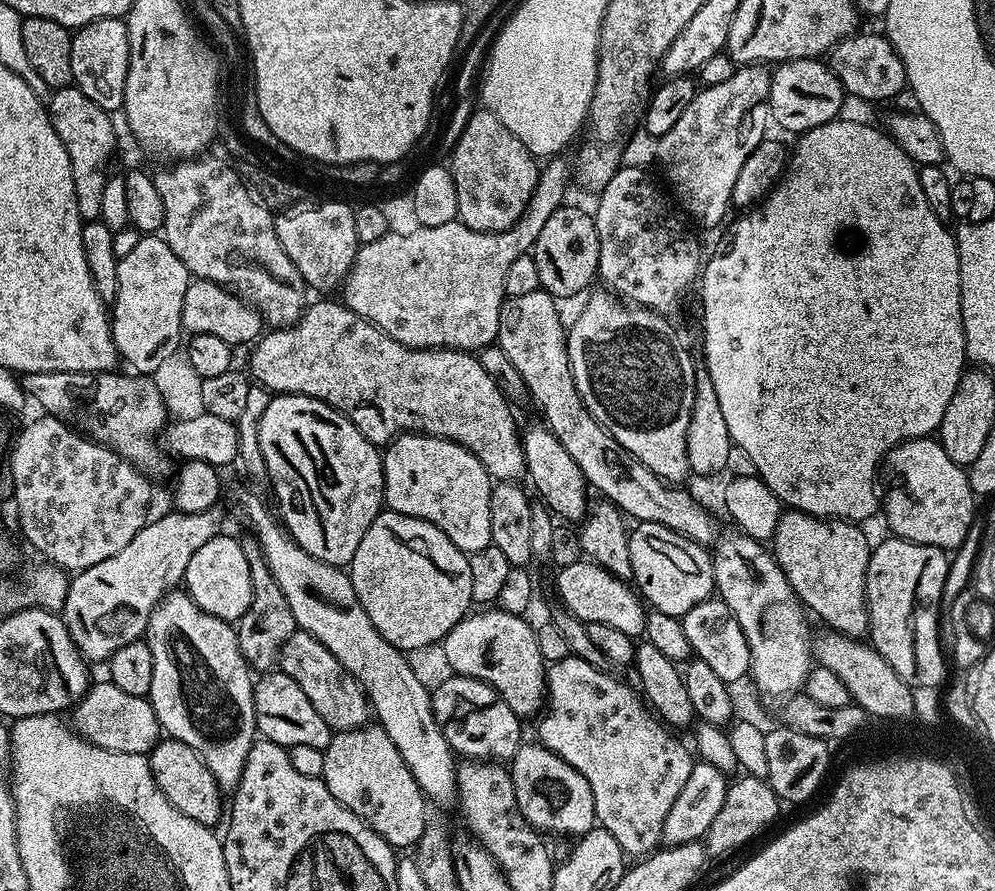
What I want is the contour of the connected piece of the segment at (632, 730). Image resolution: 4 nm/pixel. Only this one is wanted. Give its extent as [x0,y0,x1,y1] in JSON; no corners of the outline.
[535,654,694,858]

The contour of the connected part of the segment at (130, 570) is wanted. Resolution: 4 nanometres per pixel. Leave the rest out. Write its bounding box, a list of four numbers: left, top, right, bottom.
[62,506,224,662]

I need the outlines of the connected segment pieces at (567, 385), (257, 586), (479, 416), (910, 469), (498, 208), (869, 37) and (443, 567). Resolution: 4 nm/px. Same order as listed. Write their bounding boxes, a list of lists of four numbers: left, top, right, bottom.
[[496,290,718,546],[236,538,297,674],[247,298,528,482],[882,438,978,550],[450,110,540,232],[830,31,908,100],[346,510,473,654]]

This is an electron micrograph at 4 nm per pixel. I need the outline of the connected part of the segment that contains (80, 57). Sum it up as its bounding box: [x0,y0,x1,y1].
[70,16,130,114]

